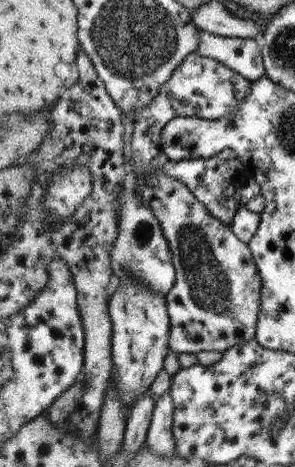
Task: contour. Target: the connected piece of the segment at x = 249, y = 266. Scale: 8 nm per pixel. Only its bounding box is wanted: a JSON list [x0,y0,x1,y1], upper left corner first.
[133,169,260,356]

